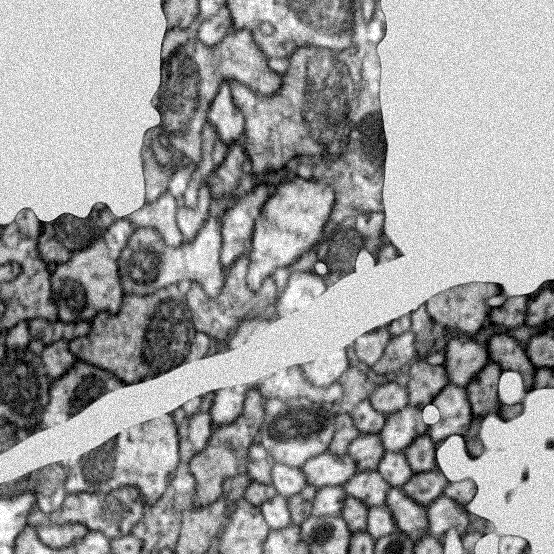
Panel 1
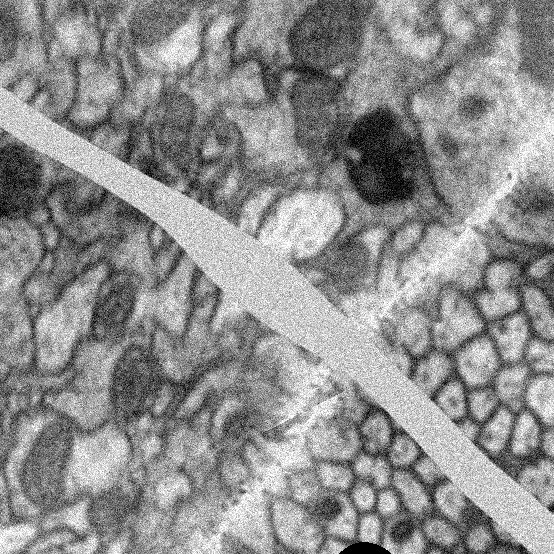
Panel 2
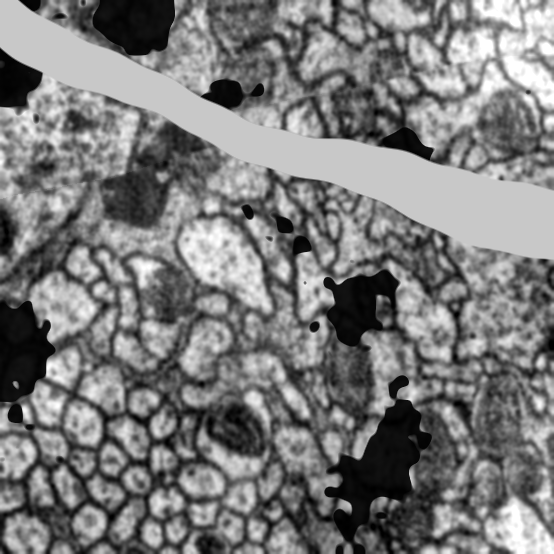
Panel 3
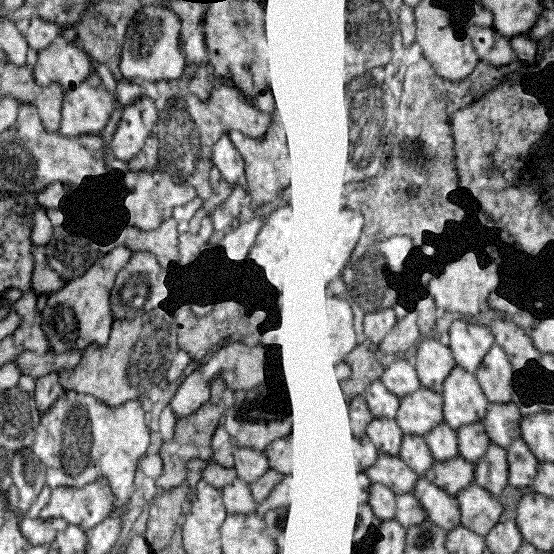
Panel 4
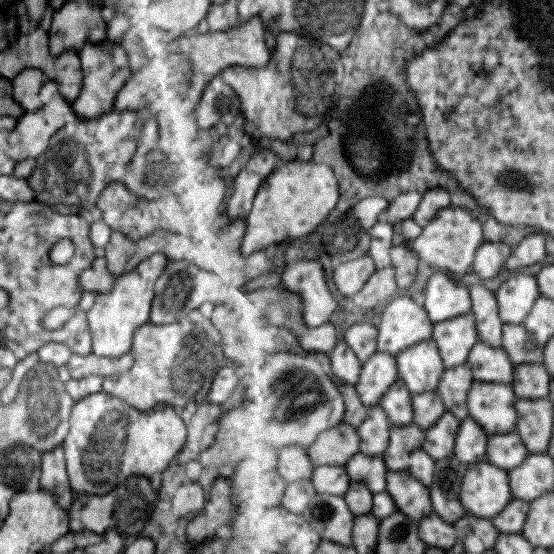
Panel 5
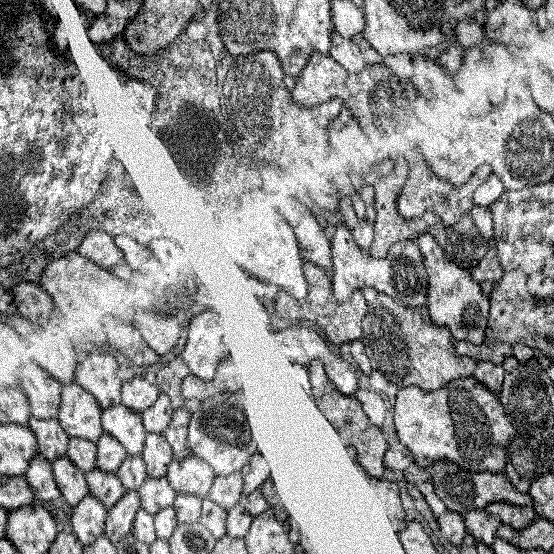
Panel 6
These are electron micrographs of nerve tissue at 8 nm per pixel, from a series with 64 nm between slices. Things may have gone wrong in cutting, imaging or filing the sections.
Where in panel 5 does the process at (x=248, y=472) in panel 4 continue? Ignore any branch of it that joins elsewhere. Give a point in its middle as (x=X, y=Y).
(x=296, y=466)

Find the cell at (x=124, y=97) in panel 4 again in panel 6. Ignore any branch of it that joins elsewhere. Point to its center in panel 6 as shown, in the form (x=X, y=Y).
(x=450, y=59)

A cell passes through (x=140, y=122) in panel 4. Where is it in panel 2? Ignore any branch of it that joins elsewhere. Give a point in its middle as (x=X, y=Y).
(x=148, y=89)

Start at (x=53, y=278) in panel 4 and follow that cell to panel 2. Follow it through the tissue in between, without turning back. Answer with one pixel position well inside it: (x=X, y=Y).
(x=38, y=287)

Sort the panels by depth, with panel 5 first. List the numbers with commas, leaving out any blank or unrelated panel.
5, 2, 3, 6, 1, 4

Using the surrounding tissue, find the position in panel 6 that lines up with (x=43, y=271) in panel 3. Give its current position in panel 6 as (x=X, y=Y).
(x=56, y=252)

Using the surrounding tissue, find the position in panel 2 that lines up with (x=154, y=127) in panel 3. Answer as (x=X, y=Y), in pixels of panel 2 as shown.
(x=398, y=116)

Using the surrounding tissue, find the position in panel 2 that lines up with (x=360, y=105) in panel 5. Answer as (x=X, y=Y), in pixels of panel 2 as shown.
(x=364, y=131)

